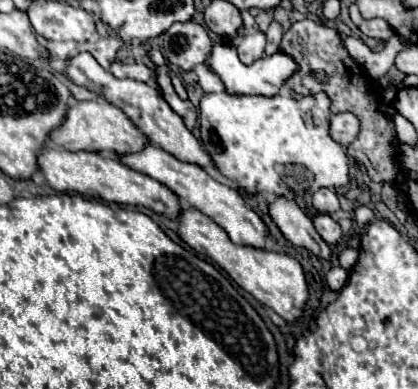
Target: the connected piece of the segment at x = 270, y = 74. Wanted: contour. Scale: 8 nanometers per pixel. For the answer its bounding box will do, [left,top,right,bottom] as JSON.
[209,43,297,97]

